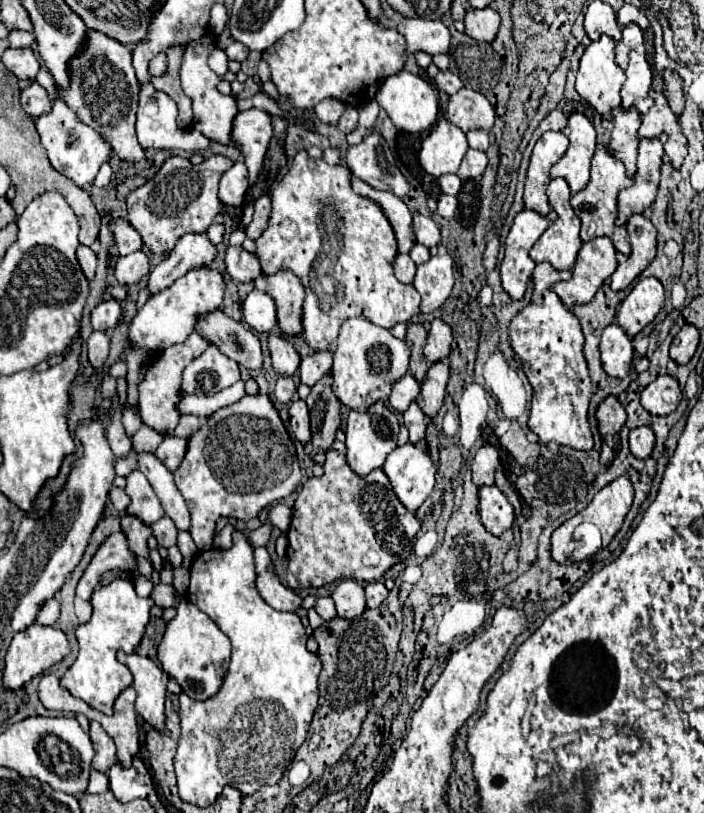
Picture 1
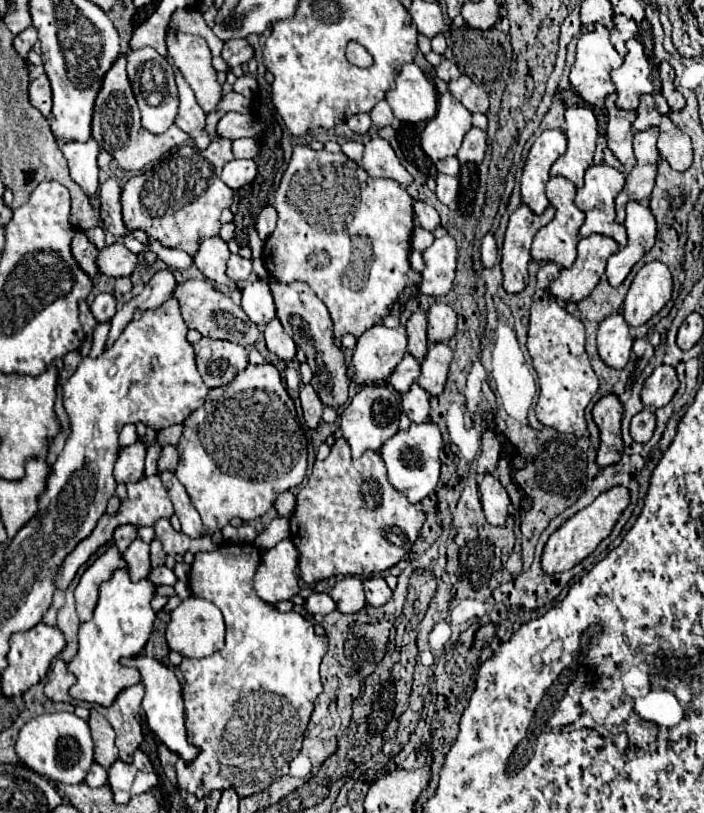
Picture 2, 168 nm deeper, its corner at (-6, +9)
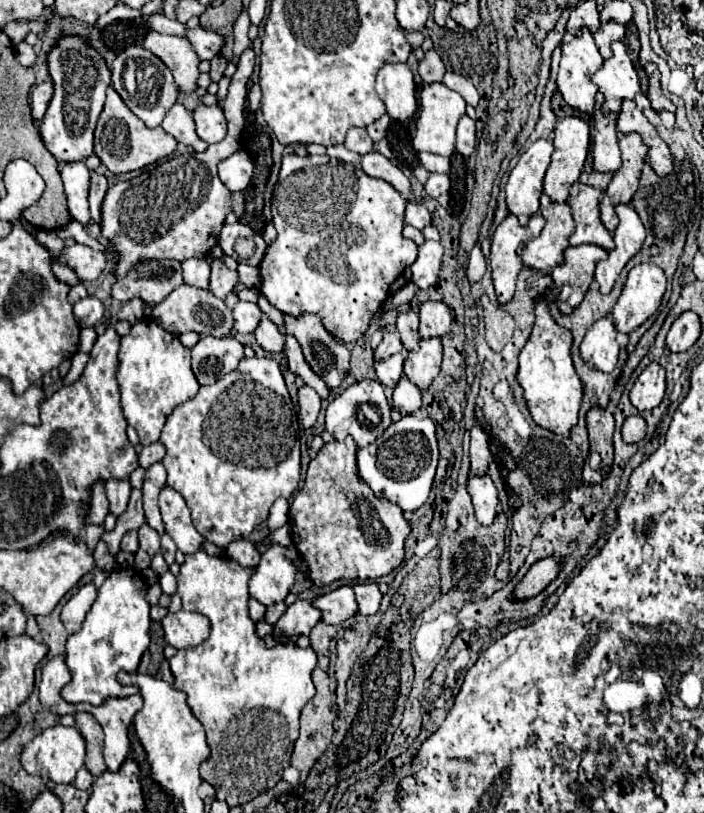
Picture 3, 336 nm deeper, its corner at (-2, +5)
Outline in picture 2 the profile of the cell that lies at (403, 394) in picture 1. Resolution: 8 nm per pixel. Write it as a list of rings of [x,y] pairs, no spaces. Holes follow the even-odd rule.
[[[405,353],[403,361],[393,369],[393,373],[389,375],[389,383],[399,391],[399,393],[405,393],[411,383],[415,383],[419,377],[419,361],[411,355],[411,353]]]

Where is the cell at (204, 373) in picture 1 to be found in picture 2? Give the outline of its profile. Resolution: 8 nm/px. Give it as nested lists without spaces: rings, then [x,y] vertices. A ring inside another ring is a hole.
[[[201,339],[195,345],[197,369],[207,387],[227,385],[247,367],[247,349],[225,339]]]

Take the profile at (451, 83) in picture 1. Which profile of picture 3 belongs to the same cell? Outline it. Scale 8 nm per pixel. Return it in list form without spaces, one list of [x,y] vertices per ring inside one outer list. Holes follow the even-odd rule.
[[[431,49],[425,53],[425,59],[419,63],[419,75],[425,83],[435,83],[441,81],[445,75],[445,63],[441,57]]]

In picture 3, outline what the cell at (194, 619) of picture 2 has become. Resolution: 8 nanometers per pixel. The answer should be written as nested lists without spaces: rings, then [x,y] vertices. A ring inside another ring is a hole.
[[[195,611],[167,613],[161,623],[167,643],[175,649],[191,649],[201,645],[207,639],[207,633],[211,633],[211,623],[207,617]]]

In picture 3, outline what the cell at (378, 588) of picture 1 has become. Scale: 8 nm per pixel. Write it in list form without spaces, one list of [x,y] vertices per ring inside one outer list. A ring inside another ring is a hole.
[[[377,583],[355,585],[355,595],[357,595],[357,603],[359,603],[359,613],[361,615],[375,615],[379,611],[383,595],[381,595]]]

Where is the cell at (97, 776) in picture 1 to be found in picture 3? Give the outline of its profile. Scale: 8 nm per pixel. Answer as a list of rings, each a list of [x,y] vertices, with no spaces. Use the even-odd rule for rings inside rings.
[[[81,767],[79,769],[79,773],[77,773],[77,779],[75,779],[75,787],[77,789],[91,789],[91,785],[93,785],[93,781],[95,781],[95,777],[85,769],[85,767]]]

